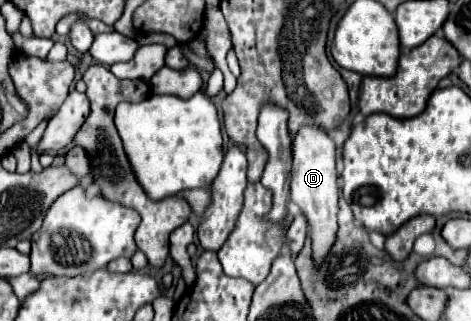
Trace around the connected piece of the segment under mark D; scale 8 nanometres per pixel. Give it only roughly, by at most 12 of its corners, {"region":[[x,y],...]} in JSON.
{"region":[[294,138],[290,200],[310,226],[316,268],[336,242],[336,144]]}

